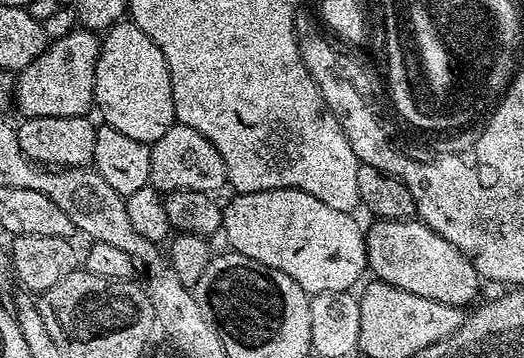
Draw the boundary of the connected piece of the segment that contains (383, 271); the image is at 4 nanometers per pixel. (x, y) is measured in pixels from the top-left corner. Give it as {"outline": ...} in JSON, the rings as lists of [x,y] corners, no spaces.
{"outline":[[[405,218],[390,221],[378,220],[371,230],[365,231],[366,236],[366,265],[369,273],[375,279],[392,284],[396,288],[404,288],[404,292],[412,292],[416,296],[424,296],[428,300],[436,300],[445,306],[469,307],[478,294],[480,279],[476,268],[470,263],[470,258],[460,252],[444,236],[432,232],[421,220],[407,220]]]}

